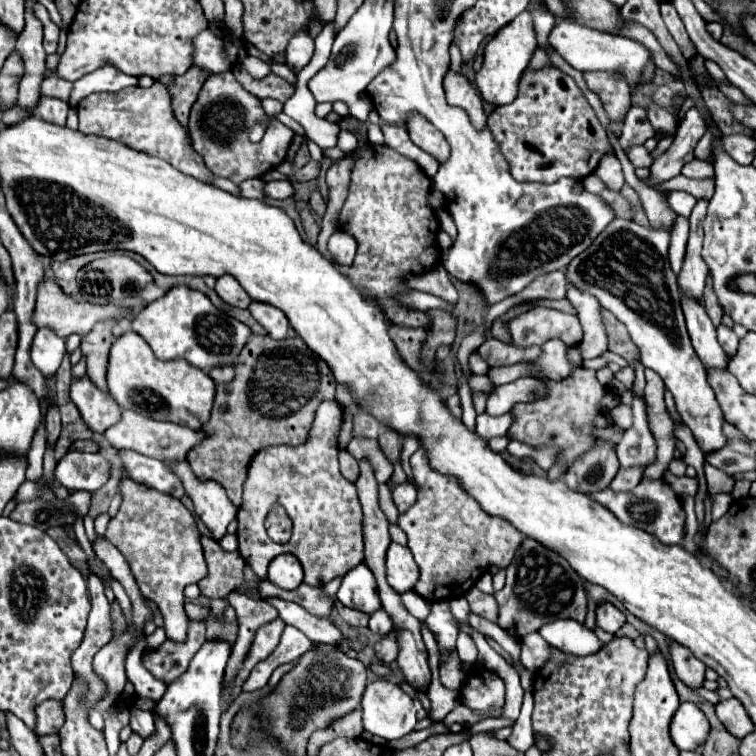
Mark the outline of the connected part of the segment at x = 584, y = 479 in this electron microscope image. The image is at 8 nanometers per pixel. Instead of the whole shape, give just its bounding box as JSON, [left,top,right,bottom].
[563,438,619,496]

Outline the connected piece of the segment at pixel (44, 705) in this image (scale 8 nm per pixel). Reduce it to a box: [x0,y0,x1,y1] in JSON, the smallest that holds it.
[35,700,63,736]

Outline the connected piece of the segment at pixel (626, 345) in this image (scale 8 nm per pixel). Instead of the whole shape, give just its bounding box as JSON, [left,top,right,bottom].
[603,310,639,368]

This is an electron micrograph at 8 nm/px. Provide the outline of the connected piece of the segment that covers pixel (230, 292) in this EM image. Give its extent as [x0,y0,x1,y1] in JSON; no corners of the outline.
[215,274,251,308]

